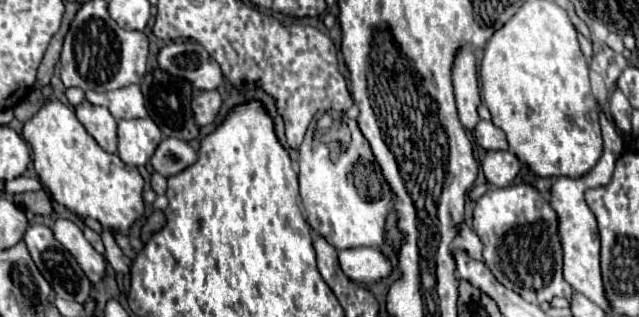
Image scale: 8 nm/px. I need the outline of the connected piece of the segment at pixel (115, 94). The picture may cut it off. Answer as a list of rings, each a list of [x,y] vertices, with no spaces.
[[[137,84],[121,88],[121,90],[113,90],[113,92],[85,92],[87,100],[91,104],[97,106],[105,106],[113,118],[121,120],[121,118],[145,118],[147,110],[145,110],[145,100],[141,94],[141,88]]]

